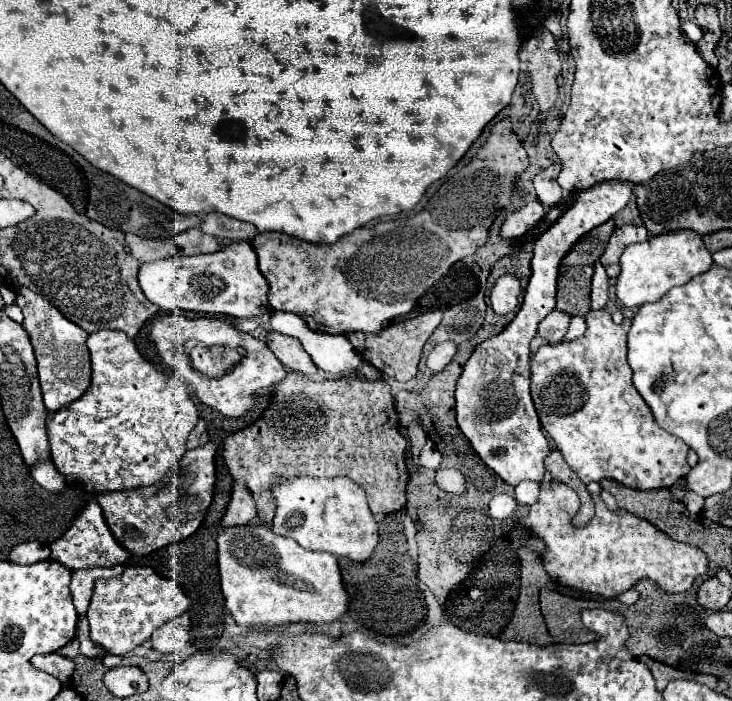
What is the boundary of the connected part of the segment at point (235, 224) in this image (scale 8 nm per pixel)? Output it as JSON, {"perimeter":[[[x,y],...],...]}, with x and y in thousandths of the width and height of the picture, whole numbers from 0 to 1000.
{"perimeter":[[[284,305],[273,322],[281,334],[292,334],[298,342],[320,342],[320,345],[328,345],[328,342],[344,342],[352,328],[347,322],[342,322],[339,317],[331,317],[331,314],[320,314],[320,311],[311,311],[306,305]]]}

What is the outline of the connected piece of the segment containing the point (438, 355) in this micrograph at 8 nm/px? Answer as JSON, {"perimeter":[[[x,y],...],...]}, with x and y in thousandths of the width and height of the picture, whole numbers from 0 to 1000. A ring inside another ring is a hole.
{"perimeter":[[[609,485],[607,491],[596,491],[596,494],[590,496],[590,502],[587,502],[585,511],[582,511],[582,519],[585,519],[587,528],[601,531],[601,528],[607,528],[609,519],[620,511],[620,505],[623,505],[623,491],[615,488],[615,485]]]}

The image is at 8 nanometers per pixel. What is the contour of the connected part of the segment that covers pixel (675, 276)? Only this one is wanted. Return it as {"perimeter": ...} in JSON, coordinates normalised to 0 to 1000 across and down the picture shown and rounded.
{"perimeter":[[[948,328],[910,331],[891,337],[883,345],[858,351],[847,368],[847,394],[842,397],[842,425],[855,439],[874,439],[885,431],[899,431],[915,411],[932,408],[951,391],[964,388],[975,377],[959,340]]]}

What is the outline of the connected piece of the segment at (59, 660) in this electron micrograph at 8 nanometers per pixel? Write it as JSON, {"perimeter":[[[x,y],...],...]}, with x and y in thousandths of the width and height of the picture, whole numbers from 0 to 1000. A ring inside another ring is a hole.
{"perimeter":[[[77,930],[46,936],[44,939],[44,947],[52,956],[60,956],[60,959],[68,959],[71,964],[77,964],[85,976],[93,973],[96,970],[96,961],[101,959],[101,944],[96,944],[96,939],[87,939],[82,933],[77,933]]]}

